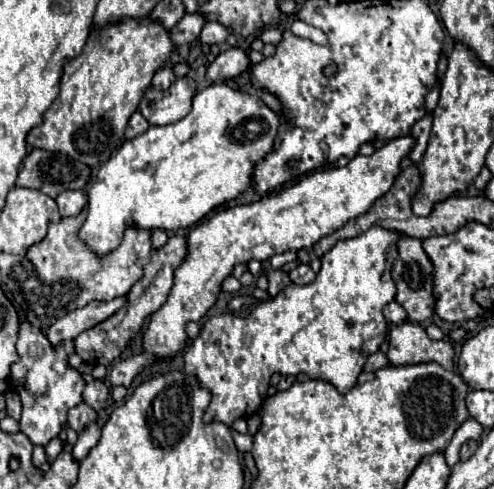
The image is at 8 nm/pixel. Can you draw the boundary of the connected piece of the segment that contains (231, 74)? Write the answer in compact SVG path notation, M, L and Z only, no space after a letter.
M231 47L217 55L217 59L207 67L205 77L211 83L223 83L241 75L247 67L249 67L249 59L245 51L239 47Z

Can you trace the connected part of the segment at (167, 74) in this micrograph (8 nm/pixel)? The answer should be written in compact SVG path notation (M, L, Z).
M163 67L163 69L159 69L159 71L155 73L151 87L155 87L155 89L169 89L169 87L173 85L173 81L175 81L173 71L171 71L169 67Z

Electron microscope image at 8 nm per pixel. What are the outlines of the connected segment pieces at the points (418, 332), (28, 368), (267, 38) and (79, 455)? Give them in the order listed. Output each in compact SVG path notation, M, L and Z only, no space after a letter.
M405 321L389 333L389 365L413 365L435 361L445 369L453 369L455 351L447 339L431 341L419 323Z
M23 321L19 327L17 353L19 361L11 365L9 383L17 391L23 405L19 429L31 439L33 445L47 445L53 437L59 435L59 431L67 423L67 411L83 401L81 393L85 389L85 381L81 373L67 363L69 355L75 353L75 347L73 341L61 341L61 345L51 345L41 329L37 329L29 321Z
M278 27L266 28L259 37L265 44L278 45L283 38L283 31Z
M97 423L87 425L87 427L79 433L79 441L77 441L77 445L73 447L73 457L75 457L77 461L85 459L87 453L89 453L89 449L93 449L93 445L97 445L99 435L101 435L101 429L99 429Z

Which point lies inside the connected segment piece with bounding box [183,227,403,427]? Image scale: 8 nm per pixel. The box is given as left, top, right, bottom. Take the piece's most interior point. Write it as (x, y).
(327, 329)

